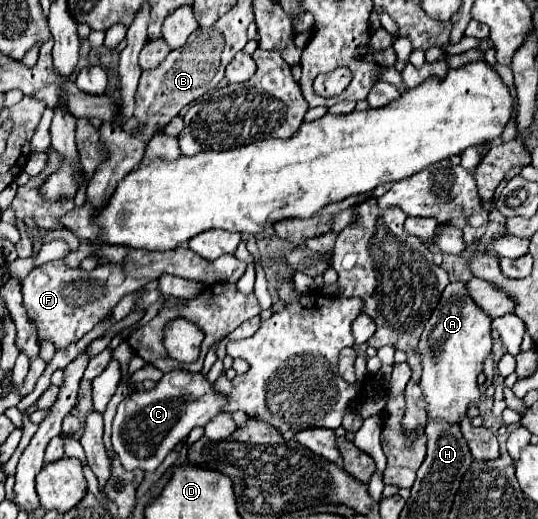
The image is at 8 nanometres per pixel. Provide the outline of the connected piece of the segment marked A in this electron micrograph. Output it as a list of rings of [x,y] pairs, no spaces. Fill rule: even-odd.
[[[449,284],[441,300],[427,320],[419,338],[419,354],[423,364],[421,392],[427,402],[427,416],[431,420],[447,420],[459,424],[467,416],[469,406],[479,404],[481,390],[477,376],[483,372],[483,364],[491,354],[491,318],[481,312],[469,298],[463,284]]]

